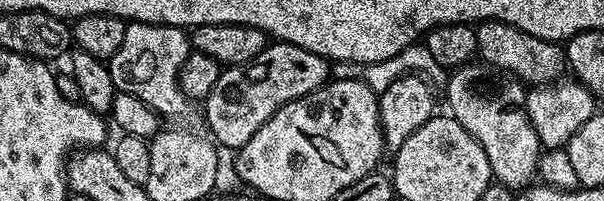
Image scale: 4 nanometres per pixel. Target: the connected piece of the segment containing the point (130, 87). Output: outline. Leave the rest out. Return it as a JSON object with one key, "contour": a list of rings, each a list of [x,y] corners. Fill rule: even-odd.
{"contour":[[[128,24],[126,38],[122,38],[122,46],[118,54],[107,61],[107,68],[116,86],[123,86],[135,96],[140,96],[146,106],[150,106],[157,114],[164,112],[184,112],[190,100],[184,95],[179,82],[179,70],[188,58],[190,36],[185,29],[175,28],[170,24]]]}

